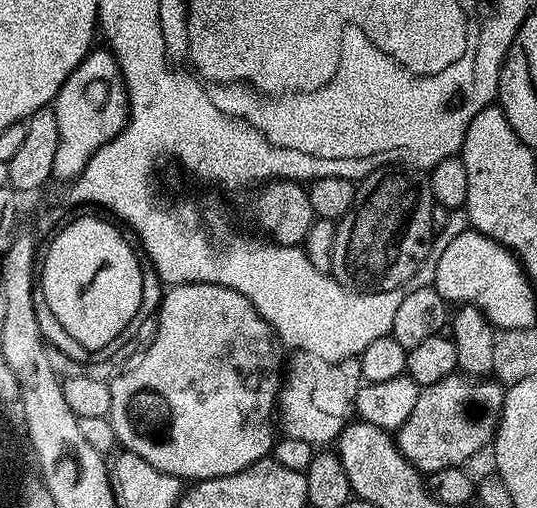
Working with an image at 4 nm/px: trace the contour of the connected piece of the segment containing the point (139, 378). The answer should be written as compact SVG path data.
M201 282L167 287L163 291L158 317L156 341L144 350L142 357L136 362L141 361L132 370L133 378L119 376L110 382L108 418L116 433L117 443L123 449L142 456L142 460L146 460L146 464L154 464L154 468L188 482L230 476L234 472L242 472L246 468L250 468L250 464L254 464L258 460L269 457L278 437L278 399L282 371L286 366L285 347L271 324L258 313L254 304L250 304L250 300L246 300L246 296L242 296L242 292L234 292L234 288L226 288L218 284L202 284Z

